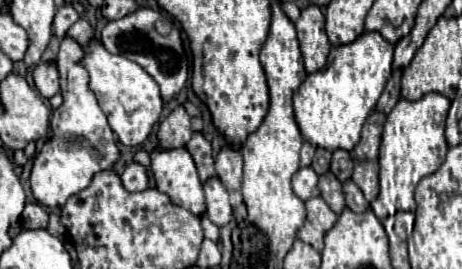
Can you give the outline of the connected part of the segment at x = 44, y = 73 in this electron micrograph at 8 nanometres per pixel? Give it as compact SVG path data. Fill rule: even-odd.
M39 62L33 70L33 80L43 98L51 98L59 92L59 70L55 62Z

